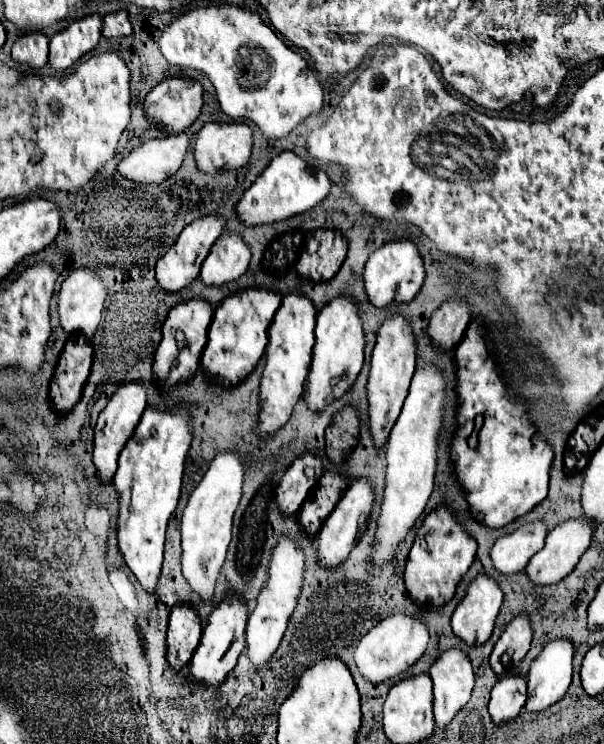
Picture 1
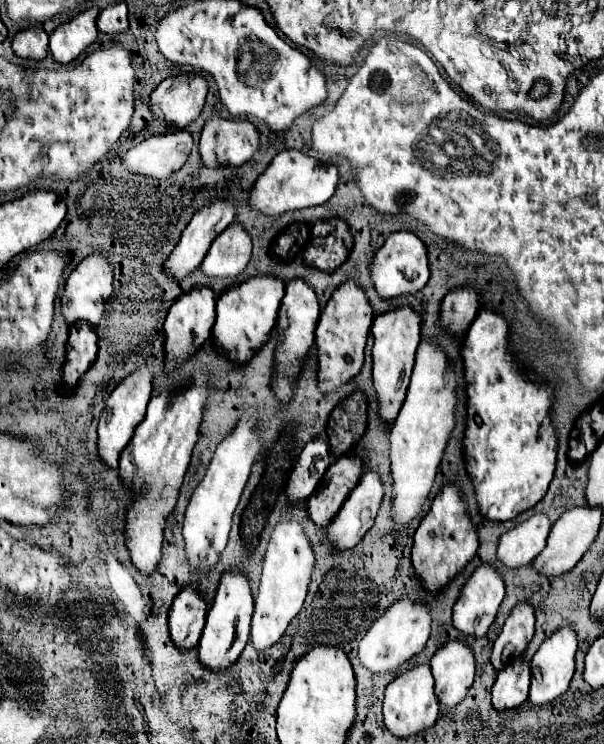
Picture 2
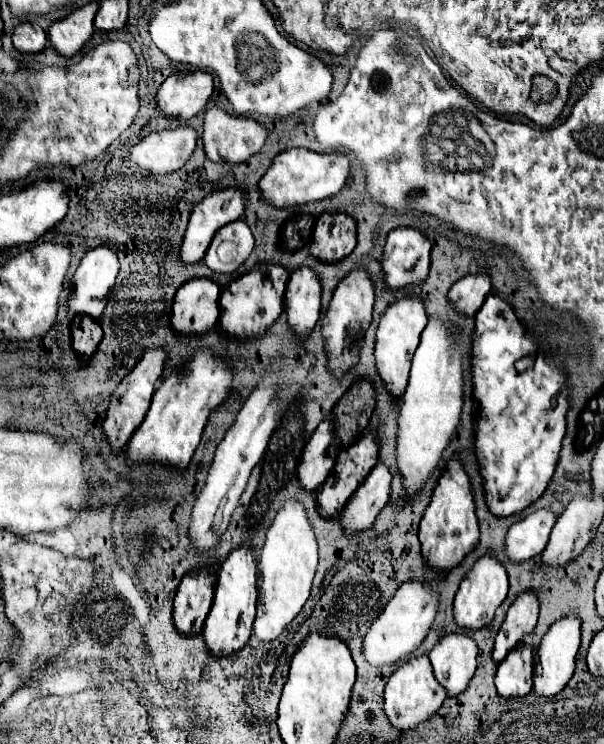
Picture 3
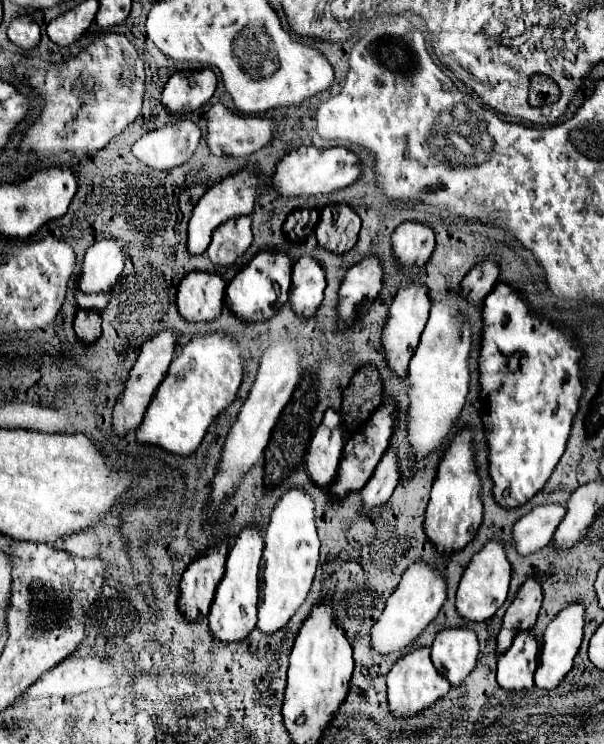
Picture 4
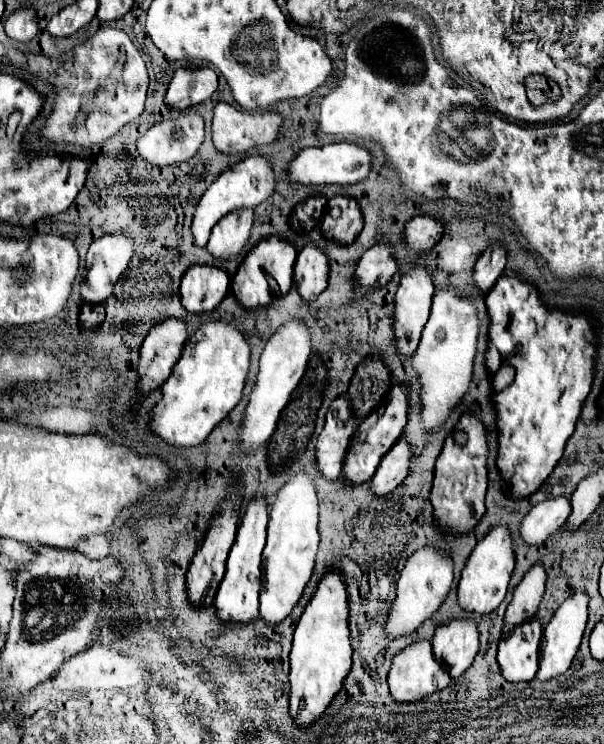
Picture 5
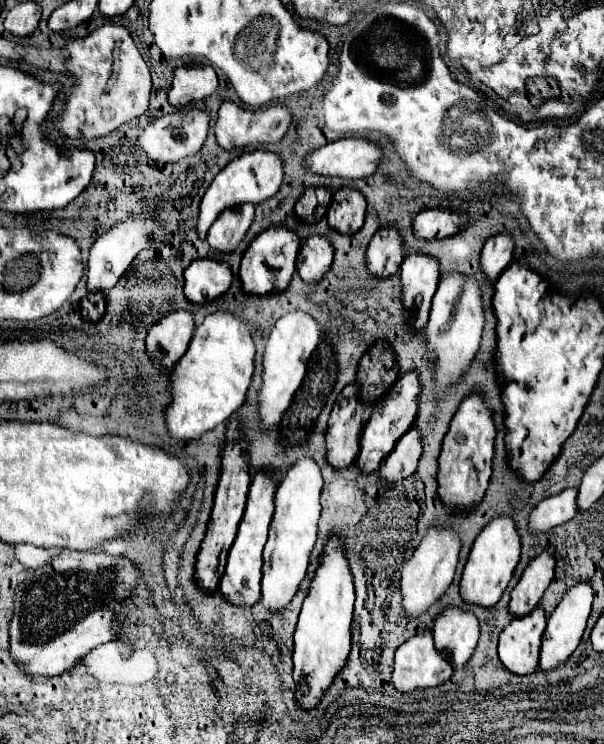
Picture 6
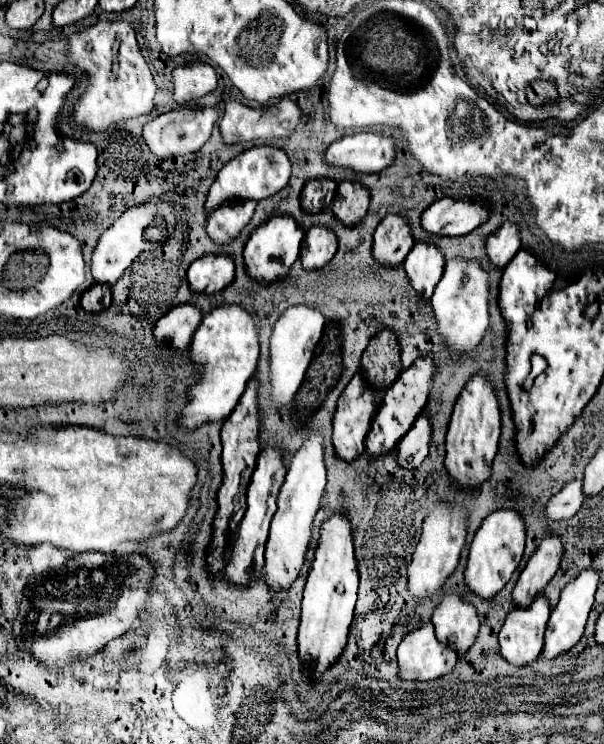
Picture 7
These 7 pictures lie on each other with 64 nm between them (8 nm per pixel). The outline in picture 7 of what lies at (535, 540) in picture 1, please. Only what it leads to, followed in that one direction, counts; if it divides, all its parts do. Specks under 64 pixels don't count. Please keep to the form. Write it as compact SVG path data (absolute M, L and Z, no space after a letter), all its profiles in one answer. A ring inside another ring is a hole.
M572 480L556 496L552 496L546 506L546 516L550 516L550 520L570 518L580 510L584 500L586 494L582 492L582 480Z

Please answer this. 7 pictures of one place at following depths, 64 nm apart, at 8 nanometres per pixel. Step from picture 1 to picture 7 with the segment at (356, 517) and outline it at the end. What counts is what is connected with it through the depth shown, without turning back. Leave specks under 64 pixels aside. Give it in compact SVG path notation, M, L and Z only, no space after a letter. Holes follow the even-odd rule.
M424 410L408 430L408 434L398 442L398 456L400 466L404 468L416 468L422 464L422 460L428 456L432 438L432 420L428 410Z

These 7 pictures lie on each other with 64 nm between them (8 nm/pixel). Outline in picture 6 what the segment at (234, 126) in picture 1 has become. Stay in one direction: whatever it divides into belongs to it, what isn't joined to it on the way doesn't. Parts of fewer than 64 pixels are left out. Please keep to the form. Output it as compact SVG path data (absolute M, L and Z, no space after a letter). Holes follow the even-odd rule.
M228 100L228 102L222 102L218 110L218 120L214 130L216 130L218 144L224 150L232 150L232 148L242 148L246 144L256 144L256 142L262 142L262 144L278 142L286 136L290 124L292 124L292 110L286 104L274 104L260 110L246 110Z

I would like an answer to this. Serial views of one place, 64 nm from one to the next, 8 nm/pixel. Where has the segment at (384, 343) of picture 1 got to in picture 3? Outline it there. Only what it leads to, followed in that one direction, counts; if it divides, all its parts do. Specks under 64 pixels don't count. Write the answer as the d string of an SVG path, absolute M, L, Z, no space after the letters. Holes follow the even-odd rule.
M408 294L400 298L398 302L390 304L384 316L380 318L378 332L376 332L376 364L382 380L386 382L392 396L402 396L408 382L410 362L414 356L414 350L420 342L420 334L428 322L428 314L424 308L424 300L416 294Z

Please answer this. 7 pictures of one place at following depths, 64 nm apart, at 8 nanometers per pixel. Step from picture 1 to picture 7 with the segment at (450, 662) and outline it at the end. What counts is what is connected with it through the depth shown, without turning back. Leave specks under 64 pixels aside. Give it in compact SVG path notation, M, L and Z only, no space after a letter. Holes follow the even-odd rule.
M448 592L442 596L440 604L434 608L432 624L440 642L452 644L458 650L458 656L474 644L480 626L476 608L458 592Z

